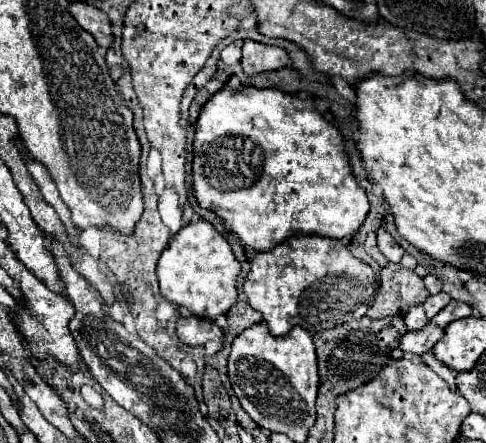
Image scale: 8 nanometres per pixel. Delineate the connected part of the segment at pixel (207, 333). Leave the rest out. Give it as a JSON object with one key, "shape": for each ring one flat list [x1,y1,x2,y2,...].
{"shape":[[181,316,177,320,179,340,187,346,203,346,209,340,221,340,223,330,213,322,199,316]]}

